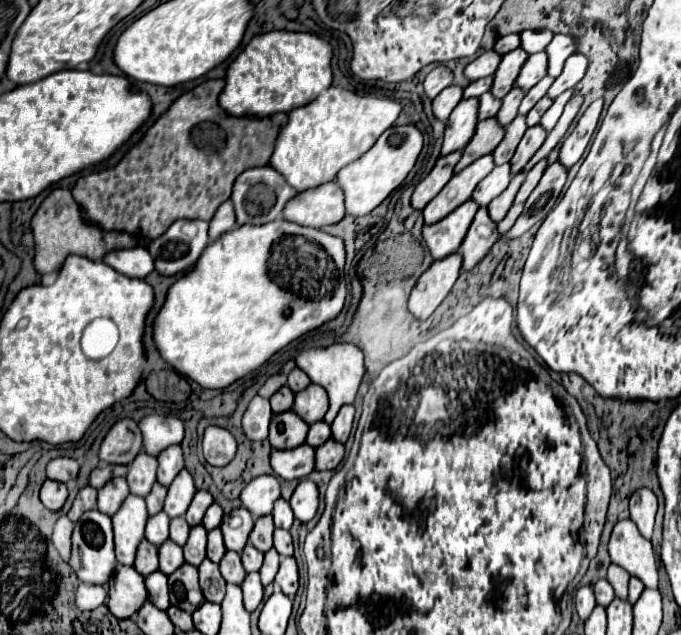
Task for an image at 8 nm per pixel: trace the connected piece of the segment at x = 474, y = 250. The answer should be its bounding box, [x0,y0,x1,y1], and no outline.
[460,208,500,270]

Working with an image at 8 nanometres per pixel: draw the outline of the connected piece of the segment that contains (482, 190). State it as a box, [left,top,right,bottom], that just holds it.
[472,164,512,206]

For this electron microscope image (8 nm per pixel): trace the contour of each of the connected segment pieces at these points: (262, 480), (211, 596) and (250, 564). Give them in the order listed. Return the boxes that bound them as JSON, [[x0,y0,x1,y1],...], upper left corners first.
[[240,474,280,518],[200,558,226,604],[240,544,264,572]]

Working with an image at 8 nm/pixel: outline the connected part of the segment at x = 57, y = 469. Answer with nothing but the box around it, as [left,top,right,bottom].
[46,458,80,482]

